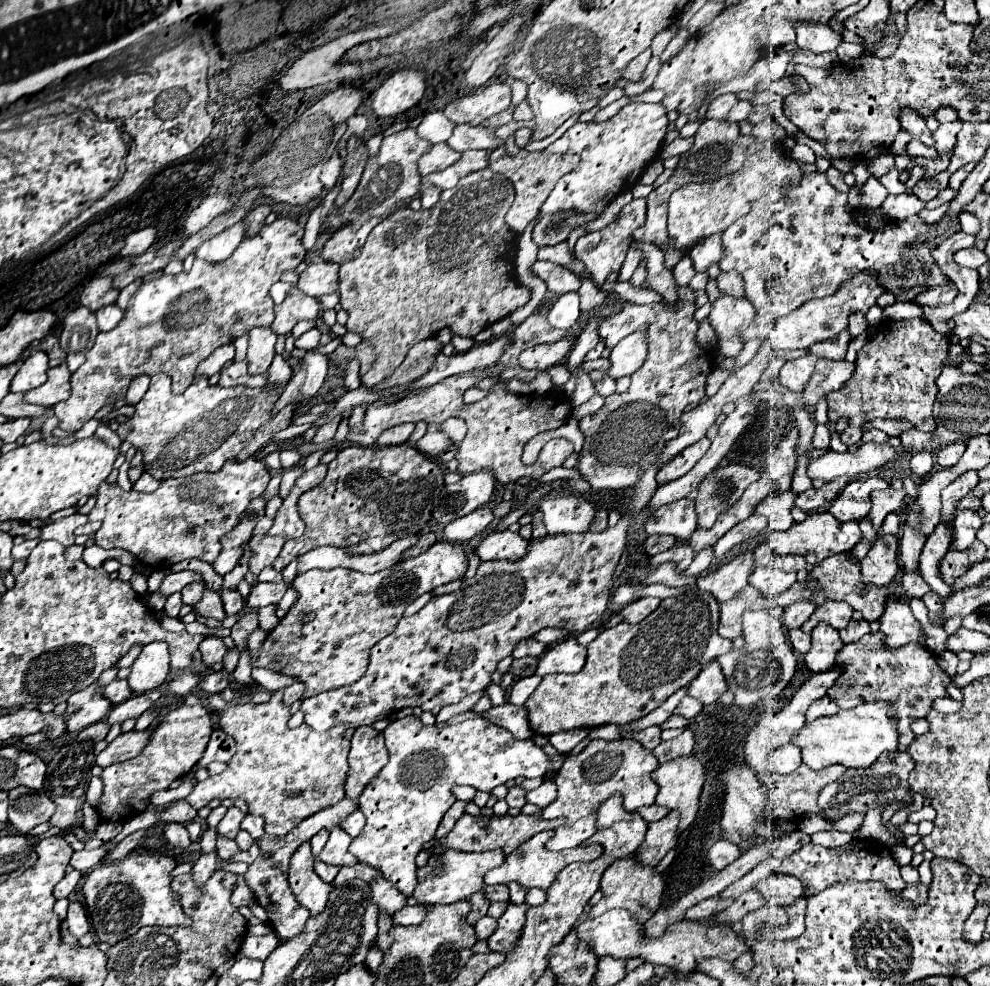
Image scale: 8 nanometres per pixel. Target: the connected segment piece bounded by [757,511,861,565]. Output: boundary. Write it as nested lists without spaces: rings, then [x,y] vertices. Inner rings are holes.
[[[827,511],[825,513],[813,513],[809,515],[803,523],[793,523],[791,529],[787,531],[763,531],[759,535],[759,541],[769,541],[773,551],[779,553],[779,555],[803,555],[807,563],[811,565],[817,565],[821,563],[823,559],[831,557],[831,555],[837,555],[837,553],[843,553],[843,551],[851,551],[859,541],[861,541],[861,529],[859,529],[859,523],[857,521],[849,521],[849,523],[841,523],[837,521],[835,517],[831,517]]]

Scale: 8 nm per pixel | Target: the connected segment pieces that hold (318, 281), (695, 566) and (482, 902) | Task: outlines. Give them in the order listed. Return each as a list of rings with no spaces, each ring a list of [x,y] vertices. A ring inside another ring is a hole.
[[[311,263],[299,277],[299,289],[305,295],[319,299],[327,293],[337,293],[339,289],[339,265],[337,263]]]
[[[709,547],[699,552],[691,565],[685,570],[687,576],[697,576],[707,570],[714,561],[713,548]]]
[[[475,893],[475,895],[469,897],[469,903],[473,905],[473,909],[471,909],[469,917],[467,917],[467,923],[469,923],[469,925],[475,925],[481,917],[487,915],[487,909],[489,909],[491,901],[489,901],[483,893]]]

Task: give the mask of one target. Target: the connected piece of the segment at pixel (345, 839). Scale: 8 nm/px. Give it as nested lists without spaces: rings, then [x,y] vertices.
[[[335,827],[335,829],[331,831],[331,837],[329,837],[327,845],[325,845],[323,851],[319,853],[319,859],[321,859],[323,863],[337,865],[337,867],[355,865],[357,859],[349,853],[349,843],[351,843],[351,837],[349,837],[341,827]]]

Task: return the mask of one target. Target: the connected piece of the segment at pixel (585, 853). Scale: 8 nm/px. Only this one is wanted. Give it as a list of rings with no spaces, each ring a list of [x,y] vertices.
[[[541,831],[539,835],[533,835],[529,841],[525,841],[523,845],[519,845],[519,849],[515,849],[505,861],[501,867],[497,869],[491,869],[487,875],[485,875],[485,883],[487,885],[497,885],[497,883],[511,883],[511,881],[517,881],[519,885],[523,885],[525,889],[531,889],[531,887],[539,887],[539,889],[547,889],[551,887],[551,883],[555,881],[555,875],[559,875],[559,871],[563,871],[563,867],[567,867],[569,863],[575,863],[575,861],[581,861],[581,863],[589,863],[593,859],[597,859],[601,853],[603,853],[603,847],[599,843],[593,843],[593,845],[579,845],[575,849],[565,849],[565,851],[549,851],[545,847],[545,843],[551,839],[553,831]]]

